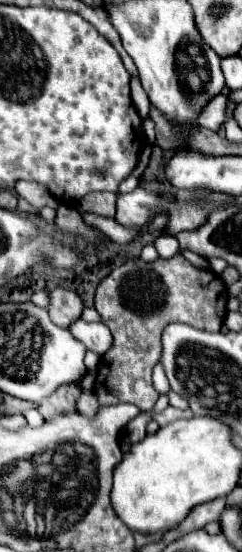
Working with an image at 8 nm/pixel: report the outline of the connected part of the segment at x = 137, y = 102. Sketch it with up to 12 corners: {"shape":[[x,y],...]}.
{"shape":[[138,75],[130,80],[131,99],[141,119],[148,117],[149,98]]}

